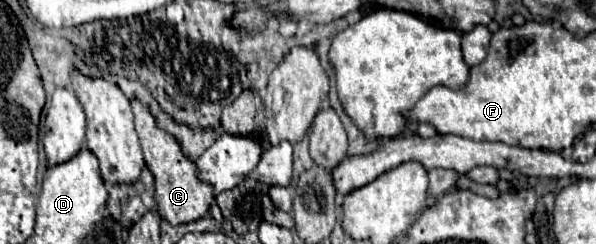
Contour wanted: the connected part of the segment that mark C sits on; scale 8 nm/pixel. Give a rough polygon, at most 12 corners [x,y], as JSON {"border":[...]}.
{"border":[[133,101],[135,131],[171,225],[205,217],[213,187],[153,115]]}

